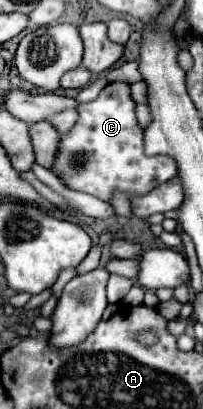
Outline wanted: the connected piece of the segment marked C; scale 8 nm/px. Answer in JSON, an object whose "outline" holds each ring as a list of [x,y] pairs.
{"outline":[[[107,84],[99,98],[79,106],[79,122],[63,136],[53,172],[73,190],[87,192],[105,202],[115,190],[127,196],[145,194],[177,174],[177,164],[169,156],[147,156],[143,150],[143,130],[137,126],[135,102],[129,98],[129,84]]]}

